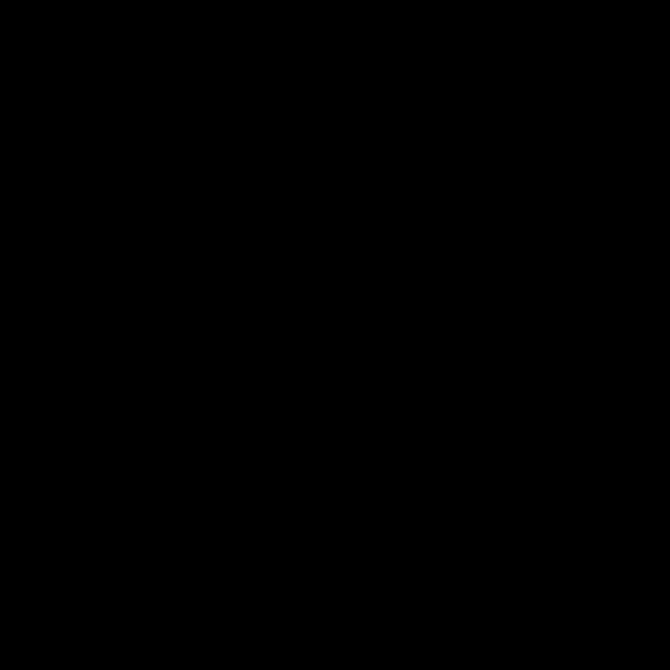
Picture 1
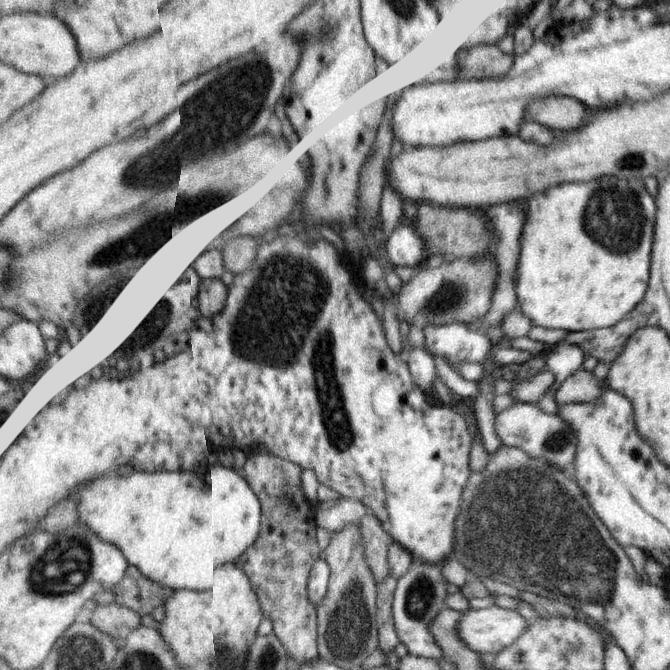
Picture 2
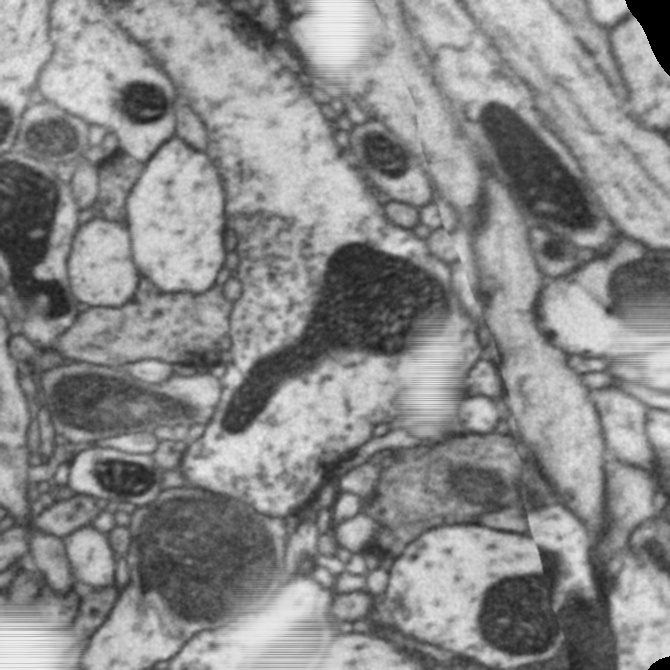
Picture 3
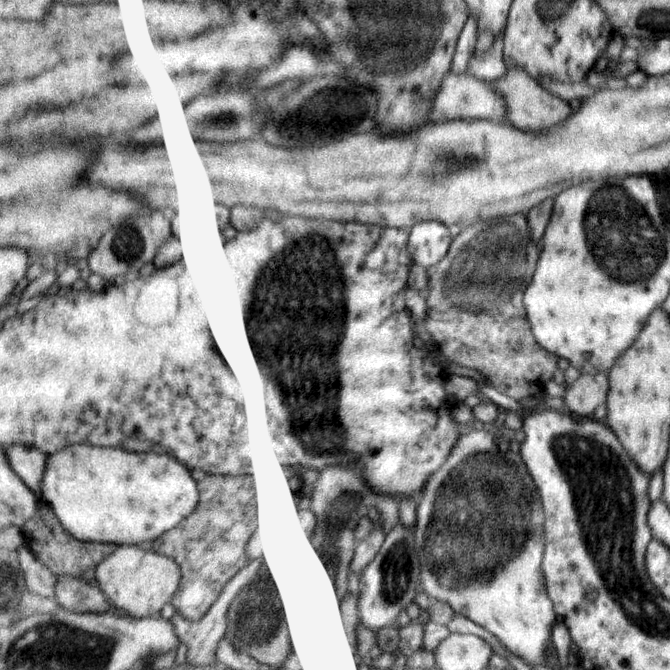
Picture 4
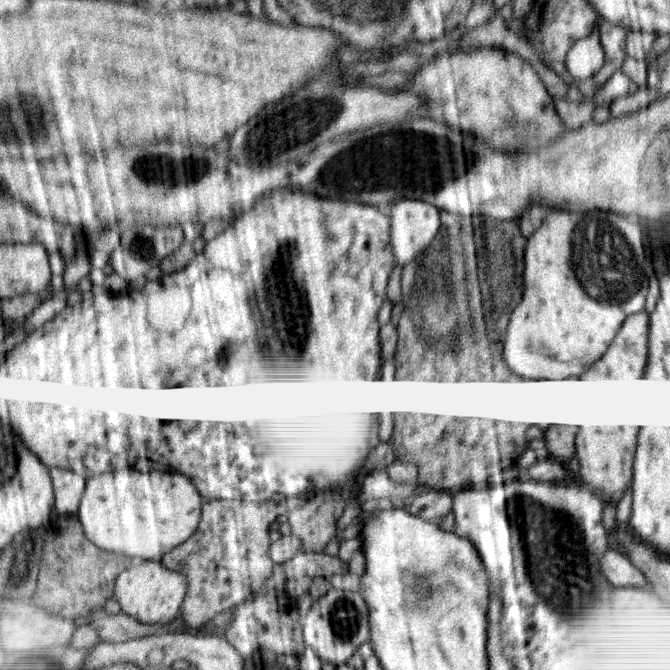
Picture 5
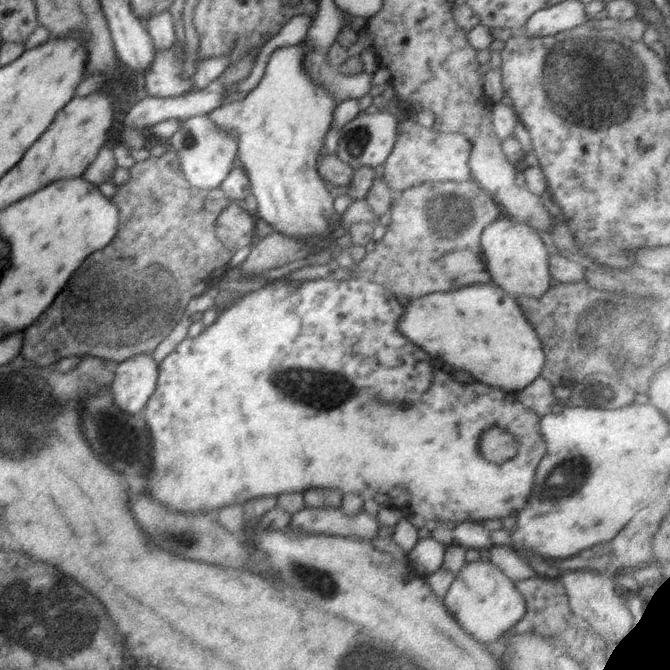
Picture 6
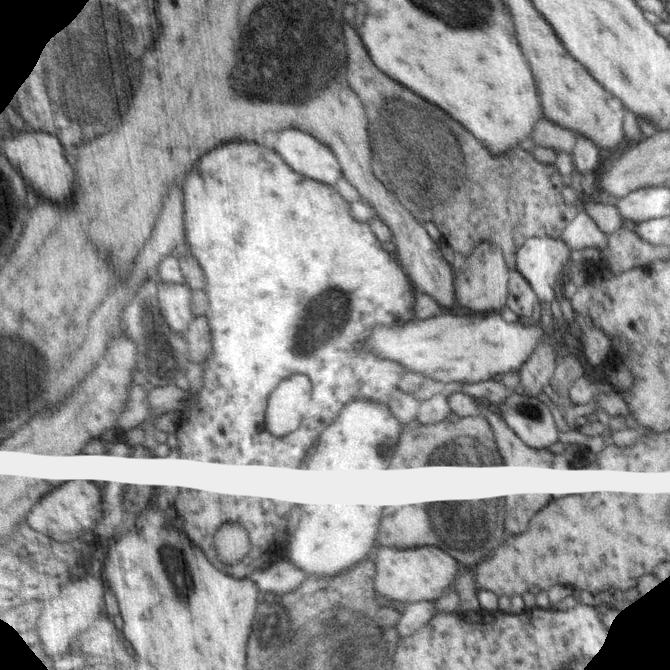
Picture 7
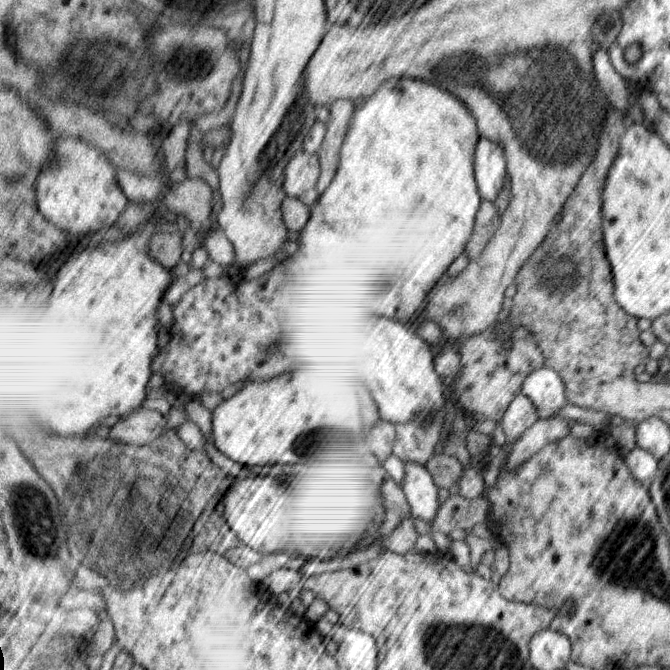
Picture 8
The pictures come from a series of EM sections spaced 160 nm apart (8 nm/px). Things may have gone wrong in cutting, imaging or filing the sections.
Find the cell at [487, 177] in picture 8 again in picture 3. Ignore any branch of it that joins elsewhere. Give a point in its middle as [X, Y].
[479, 416]

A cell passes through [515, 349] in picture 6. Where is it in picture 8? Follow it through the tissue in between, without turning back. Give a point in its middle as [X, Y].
[310, 418]

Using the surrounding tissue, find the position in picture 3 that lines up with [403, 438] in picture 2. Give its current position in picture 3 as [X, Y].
[284, 448]

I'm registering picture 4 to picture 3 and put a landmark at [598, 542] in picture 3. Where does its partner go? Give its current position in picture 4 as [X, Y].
[597, 164]

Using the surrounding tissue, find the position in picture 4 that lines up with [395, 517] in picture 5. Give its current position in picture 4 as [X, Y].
[446, 425]

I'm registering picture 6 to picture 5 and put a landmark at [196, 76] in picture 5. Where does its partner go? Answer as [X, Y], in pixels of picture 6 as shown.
[210, 631]

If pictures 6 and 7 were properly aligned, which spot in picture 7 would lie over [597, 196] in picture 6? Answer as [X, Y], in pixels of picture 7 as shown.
[470, 662]

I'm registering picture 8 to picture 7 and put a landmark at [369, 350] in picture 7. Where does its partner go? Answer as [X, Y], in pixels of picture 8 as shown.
[371, 354]

